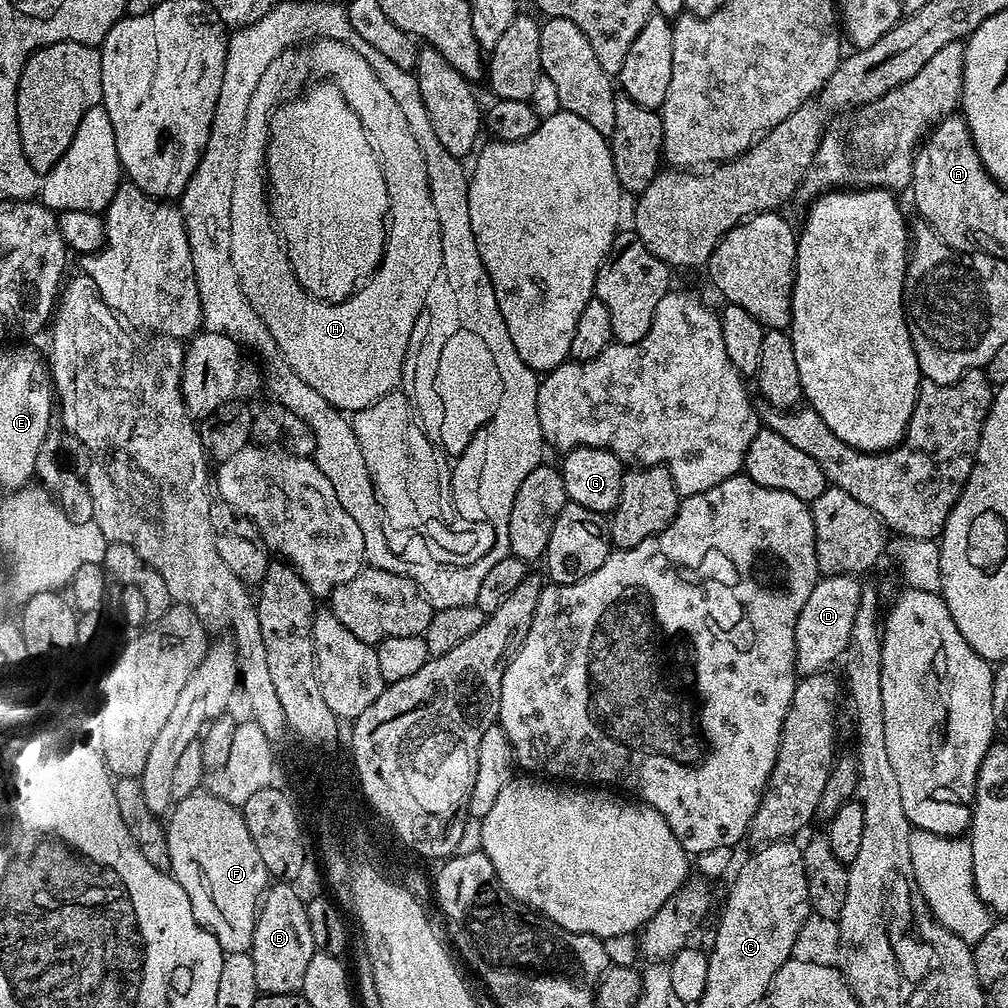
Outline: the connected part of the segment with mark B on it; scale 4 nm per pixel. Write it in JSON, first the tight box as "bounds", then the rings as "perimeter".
{"bounds":[250,882,317,996],"perimeter":[[[276,882],[265,891],[256,914],[250,949],[257,993],[269,996],[301,991],[306,966],[317,952],[307,914],[306,901],[294,894],[291,883]]]}

